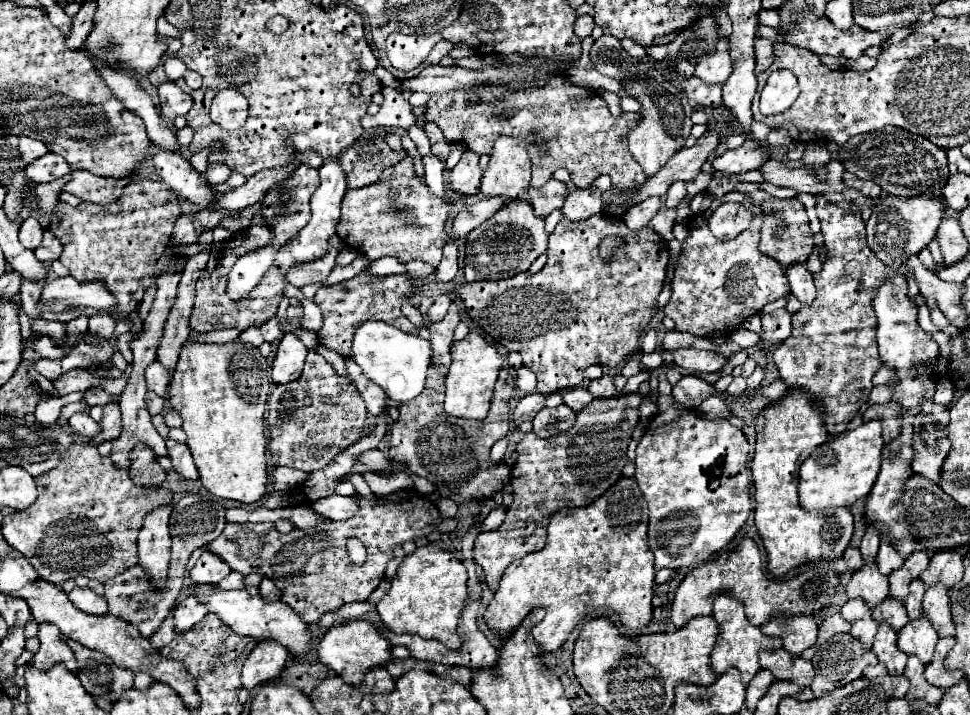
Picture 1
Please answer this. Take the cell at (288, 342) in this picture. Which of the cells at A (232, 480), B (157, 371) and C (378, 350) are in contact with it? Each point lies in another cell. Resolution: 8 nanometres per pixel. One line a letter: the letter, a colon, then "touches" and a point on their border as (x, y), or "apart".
A: touches (271, 376)
B: apart
C: apart

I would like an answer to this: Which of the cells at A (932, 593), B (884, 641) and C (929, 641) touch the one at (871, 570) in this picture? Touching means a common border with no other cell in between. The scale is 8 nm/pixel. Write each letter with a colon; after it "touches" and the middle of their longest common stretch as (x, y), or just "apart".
A: apart
B: apart
C: apart

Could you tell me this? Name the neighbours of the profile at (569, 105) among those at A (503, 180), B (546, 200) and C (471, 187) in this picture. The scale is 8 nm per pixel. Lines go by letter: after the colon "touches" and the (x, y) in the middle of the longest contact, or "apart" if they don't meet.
A: touches (506, 135)
B: touches (542, 185)
C: touches (473, 150)

